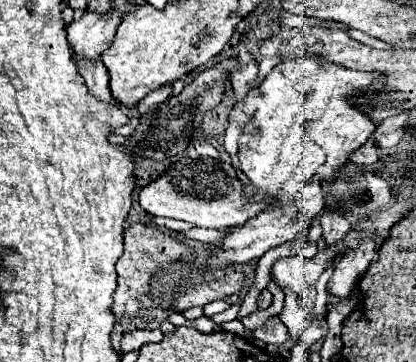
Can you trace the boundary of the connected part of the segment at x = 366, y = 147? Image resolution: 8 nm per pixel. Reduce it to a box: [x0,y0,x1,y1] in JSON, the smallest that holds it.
[350,137,380,165]

